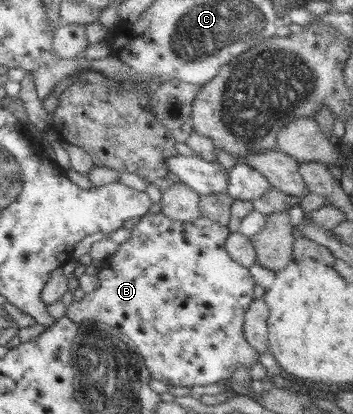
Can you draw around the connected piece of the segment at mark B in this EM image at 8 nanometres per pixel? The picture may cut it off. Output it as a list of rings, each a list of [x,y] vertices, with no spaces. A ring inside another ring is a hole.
[[[163,211],[149,213],[133,228],[131,238],[121,246],[121,250],[105,261],[101,273],[98,274],[101,287],[93,293],[87,294],[82,302],[74,300],[67,310],[67,315],[79,325],[86,322],[97,324],[99,328],[106,329],[107,332],[112,332],[112,334],[130,337],[137,344],[142,356],[147,360],[152,376],[169,386],[194,388],[196,385],[216,384],[221,380],[230,379],[232,373],[239,370],[240,366],[249,367],[258,362],[260,355],[256,349],[248,344],[246,334],[243,332],[243,327],[246,326],[246,312],[251,306],[252,298],[254,298],[252,288],[254,288],[255,280],[252,280],[248,267],[241,265],[227,249],[227,240],[232,233],[229,226],[204,216],[186,222],[174,220]]]

